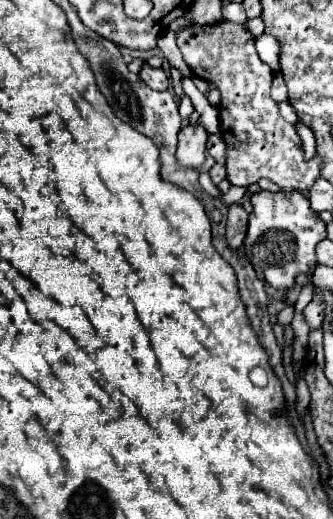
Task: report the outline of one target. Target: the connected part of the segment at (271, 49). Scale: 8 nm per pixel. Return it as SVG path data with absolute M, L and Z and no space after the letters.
M263 33L255 39L255 47L257 47L259 59L263 63L267 63L273 69L273 73L279 73L279 43L277 43L277 39Z

